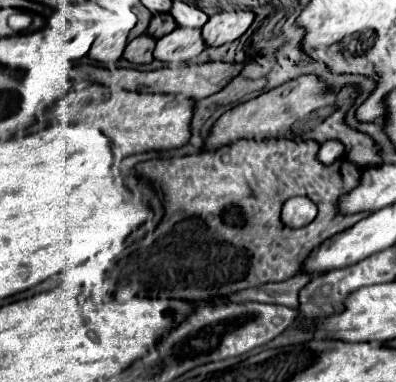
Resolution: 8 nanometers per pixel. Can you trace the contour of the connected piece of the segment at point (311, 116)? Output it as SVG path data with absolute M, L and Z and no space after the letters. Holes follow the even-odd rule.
M313 74L299 76L295 80L289 80L289 84L281 84L273 90L267 90L259 94L253 100L247 100L243 104L237 104L235 108L227 110L217 124L211 130L211 136L207 138L207 150L219 148L225 144L231 144L239 138L291 138L291 140L317 140L325 142L331 138L337 138L345 144L345 156L357 164L363 166L375 166L375 160L371 158L371 136L351 128L345 122L347 110L355 104L359 96L359 88L353 84L347 84L343 88L329 88L325 80ZM287 96L289 96L289 112L287 112Z

